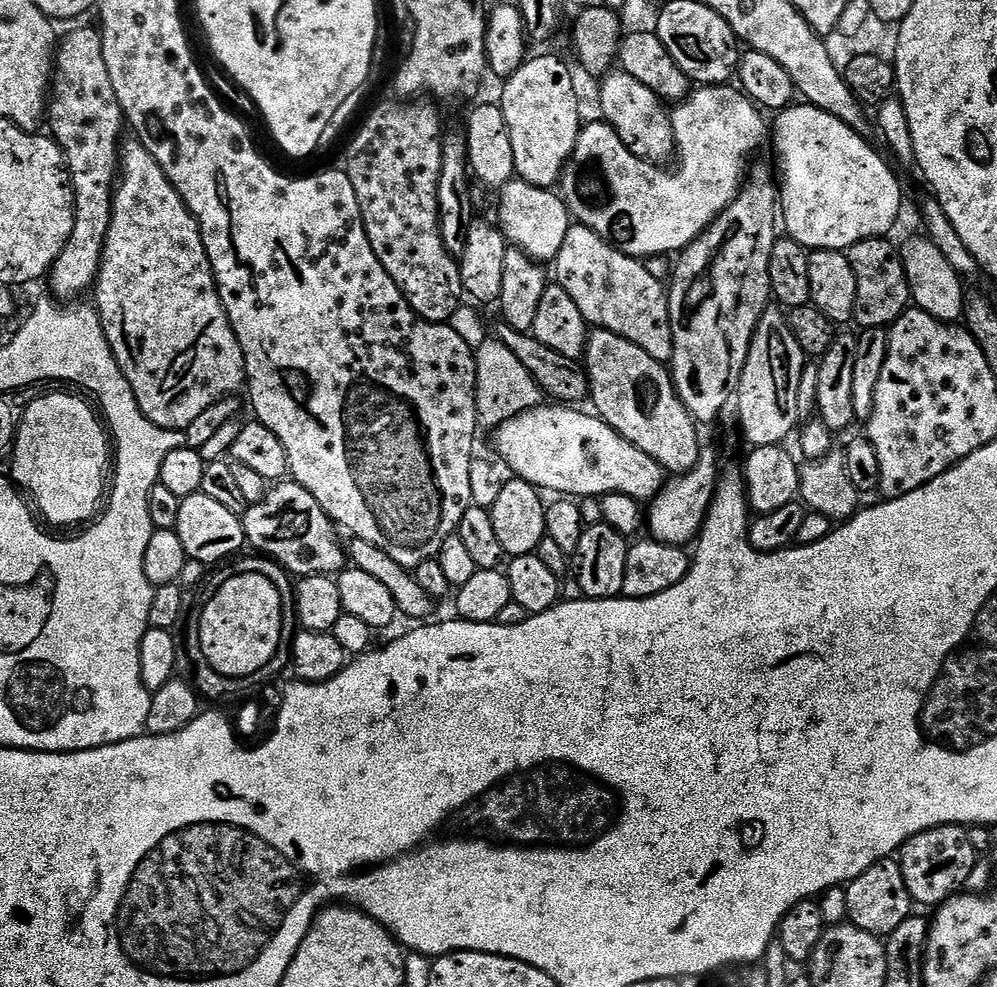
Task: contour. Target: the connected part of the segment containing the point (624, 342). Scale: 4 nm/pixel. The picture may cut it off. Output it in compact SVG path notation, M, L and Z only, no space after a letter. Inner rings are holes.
M601 328L593 331L588 338L588 349L582 361L588 375L590 402L595 415L606 421L619 436L626 438L638 450L650 454L664 467L665 473L683 474L695 468L702 451L700 436L696 433L697 421L693 420L688 408L680 400L676 385L672 383L672 373L661 361L655 360L642 346Z

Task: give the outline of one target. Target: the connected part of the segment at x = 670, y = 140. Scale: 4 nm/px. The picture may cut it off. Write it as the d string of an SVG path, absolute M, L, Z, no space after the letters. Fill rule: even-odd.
M623 70L605 75L602 83L604 86L600 90L600 108L604 111L603 123L612 125L618 138L622 138L624 145L638 158L657 166L671 161L676 149L676 139L672 129L672 118L665 101L656 96L650 90L650 86L642 86L638 78L626 74Z

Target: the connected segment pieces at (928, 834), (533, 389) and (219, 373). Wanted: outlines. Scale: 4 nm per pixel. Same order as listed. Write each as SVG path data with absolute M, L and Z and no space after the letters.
M947 824L926 830L910 838L898 853L898 863L906 890L917 905L939 906L961 891L960 888L972 876L978 854L967 837L967 827Z
M488 338L480 348L475 349L476 353L476 415L481 425L489 424L495 426L514 418L518 414L528 412L532 408L541 407L542 391L536 380L526 368L515 357L504 344L495 338Z
M125 139L120 150L120 167L118 169L120 177L114 189L112 221L106 230L104 249L100 255L100 273L96 275L94 285L94 293L96 292L94 307L97 316L100 317L100 325L106 334L108 344L112 347L114 358L118 362L126 382L130 382L130 390L134 390L134 398L138 402L142 414L154 426L180 434L187 430L190 422L194 422L194 418L198 418L198 414L202 414L202 410L214 406L219 400L231 397L236 394L232 392L238 391L239 388L241 391L246 380L244 355L242 354L242 346L230 326L230 318L222 306L220 291L216 288L216 276L212 272L210 258L206 254L206 246L202 242L198 222L192 216L192 211L186 206L186 202L178 194L178 190L174 190L174 186L166 178L162 166L158 166L152 152L146 150L146 146L140 143L139 139L131 139Z

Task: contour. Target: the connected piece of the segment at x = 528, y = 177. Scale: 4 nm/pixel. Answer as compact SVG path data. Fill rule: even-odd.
M536 56L533 60L532 57L525 59L522 67L503 84L504 93L498 97L498 103L502 114L506 114L506 130L510 130L510 142L514 145L516 176L539 188L551 189L559 181L582 127L580 100L576 97L572 72L556 56Z

